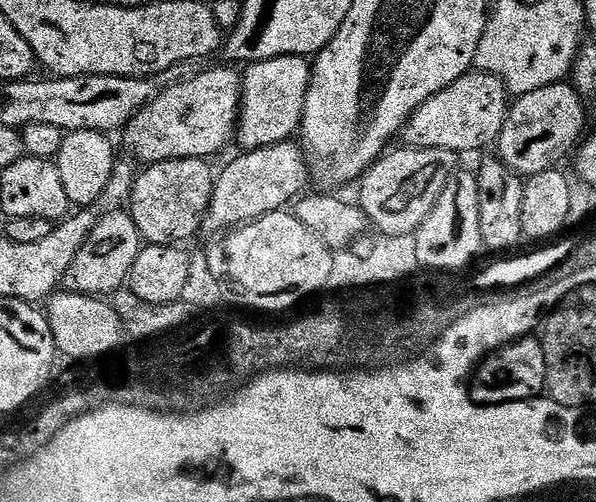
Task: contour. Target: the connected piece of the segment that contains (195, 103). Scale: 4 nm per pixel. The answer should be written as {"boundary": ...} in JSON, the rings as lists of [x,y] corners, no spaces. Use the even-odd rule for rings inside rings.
{"boundary":[[[234,67],[211,68],[208,72],[199,72],[172,88],[167,88],[154,95],[150,101],[131,120],[127,122],[127,144],[141,156],[145,162],[160,160],[194,160],[196,158],[212,158],[230,140],[237,136],[239,106],[243,98],[243,82],[240,73]]]}

